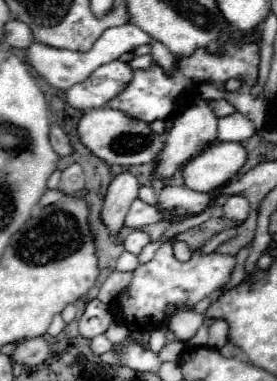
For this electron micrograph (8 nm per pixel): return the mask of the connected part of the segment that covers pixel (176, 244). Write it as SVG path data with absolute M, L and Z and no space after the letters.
M174 241L172 243L172 246L174 251L174 256L176 257L177 260L181 262L186 262L191 258L192 252L189 246L185 242Z

